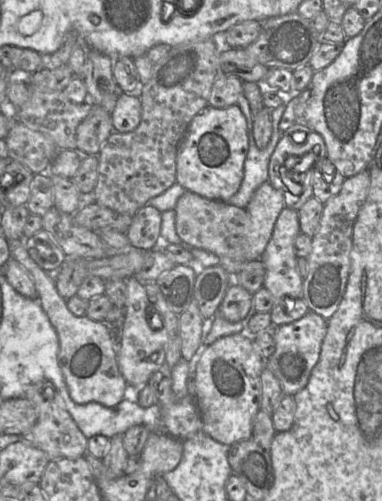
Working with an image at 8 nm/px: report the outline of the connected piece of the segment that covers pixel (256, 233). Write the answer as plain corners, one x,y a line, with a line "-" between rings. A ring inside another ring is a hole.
270,182
263,183
255,191
246,207
246,238
243,238
243,249
248,261
260,259
284,207
282,193
272,187

